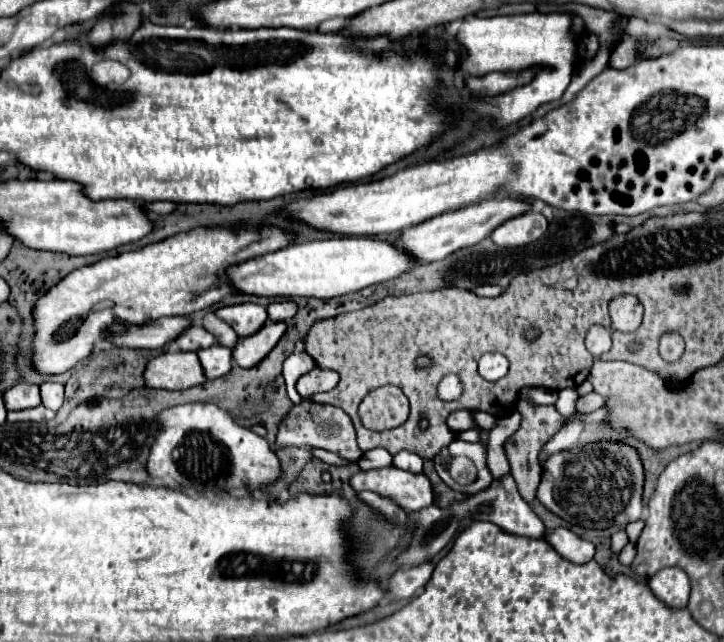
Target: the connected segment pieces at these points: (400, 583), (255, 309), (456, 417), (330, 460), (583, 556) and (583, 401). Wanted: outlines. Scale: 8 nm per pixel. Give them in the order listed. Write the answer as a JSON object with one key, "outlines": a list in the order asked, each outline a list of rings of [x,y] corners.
{"outlines":[[[[427,561],[427,563],[421,563],[417,567],[411,567],[407,571],[397,571],[391,579],[389,579],[389,585],[387,585],[387,591],[389,595],[393,595],[395,599],[409,599],[415,589],[423,587],[429,579],[431,579],[431,573],[435,569],[435,563],[433,561]]],[[[243,303],[243,305],[231,305],[231,307],[221,307],[215,311],[217,317],[227,321],[239,337],[249,337],[257,333],[267,321],[267,309],[255,303]]],[[[453,411],[449,417],[447,417],[447,425],[451,431],[467,431],[471,427],[475,427],[473,423],[473,417],[469,411]]],[[[311,448],[310,452],[315,458],[322,460],[323,462],[329,465],[347,465],[347,463],[350,463],[349,461],[342,459],[338,455],[335,455],[334,453],[331,453],[323,449]]],[[[557,527],[553,531],[547,531],[543,537],[561,557],[565,557],[571,563],[587,563],[595,555],[595,545],[577,537],[573,531],[565,527]]],[[[591,392],[586,396],[579,397],[576,401],[576,407],[579,412],[588,414],[601,408],[604,403],[604,397],[595,392]]]]}

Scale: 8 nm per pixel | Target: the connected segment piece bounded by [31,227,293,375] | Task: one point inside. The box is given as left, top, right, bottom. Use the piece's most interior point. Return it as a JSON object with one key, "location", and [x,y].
{"location":[183,274]}

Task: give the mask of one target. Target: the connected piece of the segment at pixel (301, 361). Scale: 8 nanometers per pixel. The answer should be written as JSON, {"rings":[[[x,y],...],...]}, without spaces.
{"rings":[[[299,341],[295,351],[285,359],[283,363],[283,379],[285,379],[285,385],[288,397],[295,404],[301,403],[304,399],[297,393],[296,383],[297,379],[301,375],[305,375],[305,371],[311,371],[315,367],[315,361],[307,355],[305,351],[305,343]]]}

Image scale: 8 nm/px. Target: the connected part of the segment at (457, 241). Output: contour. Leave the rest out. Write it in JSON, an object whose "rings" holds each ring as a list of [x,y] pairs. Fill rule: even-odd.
{"rings":[[[513,197],[507,199],[489,199],[489,201],[481,201],[481,205],[471,205],[471,209],[457,209],[453,213],[441,213],[437,217],[431,217],[429,221],[417,223],[405,231],[401,231],[401,235],[397,237],[397,245],[401,245],[403,249],[409,249],[413,253],[413,257],[421,257],[421,261],[431,263],[431,261],[439,261],[445,259],[449,253],[455,253],[457,249],[463,247],[471,247],[477,245],[479,241],[483,241],[487,235],[491,235],[491,231],[501,225],[503,221],[517,217],[525,211],[529,211],[531,205]]]}

